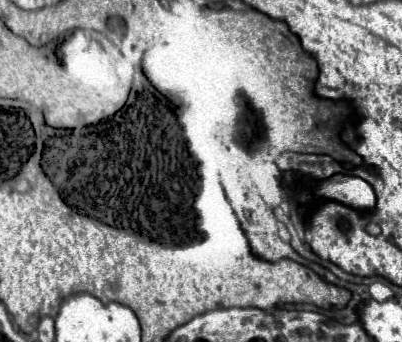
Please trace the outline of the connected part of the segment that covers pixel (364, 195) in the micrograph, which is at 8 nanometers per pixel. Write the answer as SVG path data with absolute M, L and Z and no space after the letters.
M335 175L331 179L315 183L313 191L315 191L315 197L335 199L355 209L373 209L375 205L375 193L371 185L359 177Z

